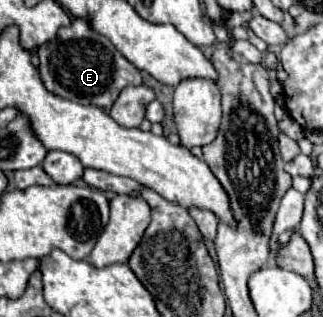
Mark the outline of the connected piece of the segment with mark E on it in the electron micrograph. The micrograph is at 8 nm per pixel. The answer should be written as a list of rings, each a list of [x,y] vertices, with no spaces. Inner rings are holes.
[[[74,18],[72,26],[60,28],[58,38],[58,44],[50,48],[48,56],[46,46],[40,48],[38,70],[46,90],[50,90],[52,94],[84,106],[98,106],[102,110],[110,110],[118,94],[128,84],[142,84],[140,70],[134,64],[130,64],[106,36],[94,32],[86,18]],[[48,68],[58,68],[58,72],[50,72]]]

